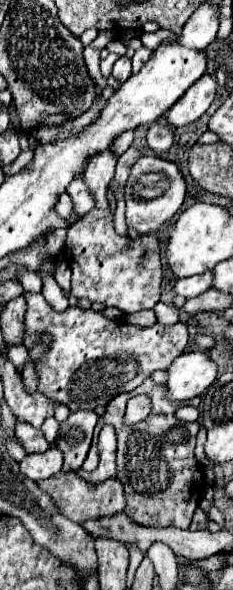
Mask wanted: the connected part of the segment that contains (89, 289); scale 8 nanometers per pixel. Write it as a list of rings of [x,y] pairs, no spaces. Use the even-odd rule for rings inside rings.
[[[111,149],[103,151],[101,155],[93,157],[85,169],[85,185],[89,187],[95,207],[89,211],[85,217],[81,217],[77,223],[73,223],[67,231],[67,241],[65,241],[65,257],[69,261],[69,267],[73,271],[71,277],[71,295],[73,297],[87,297],[89,301],[101,301],[107,307],[117,307],[123,313],[135,313],[143,309],[153,309],[155,303],[159,301],[159,285],[161,285],[161,261],[159,261],[159,241],[157,233],[149,235],[139,235],[135,239],[125,237],[115,233],[113,229],[113,213],[109,209],[109,203],[105,199],[107,187],[115,175],[115,165],[117,159],[111,155]]]

